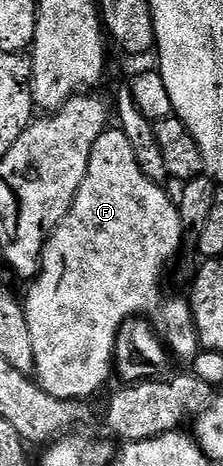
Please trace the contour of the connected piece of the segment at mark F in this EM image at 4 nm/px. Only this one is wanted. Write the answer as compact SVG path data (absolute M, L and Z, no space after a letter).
M109 129L100 134L100 139L94 141L94 149L90 153L90 165L88 175L82 181L66 217L53 229L48 240L44 242L44 252L40 255L40 272L36 278L31 280L28 291L28 299L23 300L24 316L30 329L30 338L34 340L34 365L36 366L34 378L40 387L50 397L59 399L78 399L81 401L91 400L91 395L96 395L108 383L108 378L114 375L114 360L116 358L116 334L120 331L120 326L127 319L147 316L147 311L152 311L151 318L161 339L164 340L169 352L180 359L195 360L201 354L202 348L198 329L194 325L194 313L192 312L191 302L184 299L168 299L165 303L160 303L160 282L164 279L164 270L168 267L168 262L180 251L180 246L184 243L186 232L180 220L180 208L170 196L164 192L165 188L159 183L155 183L150 177L146 177L138 169L138 160L134 157L134 149L130 146L130 141L126 141L126 133L118 129Z

